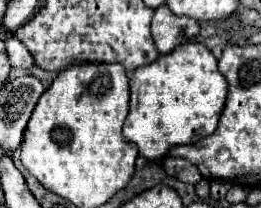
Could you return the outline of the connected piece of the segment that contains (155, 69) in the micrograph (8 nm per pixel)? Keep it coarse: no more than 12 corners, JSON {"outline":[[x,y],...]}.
{"outline":[[188,42],[130,76],[124,138],[146,160],[210,136],[228,82]]}

